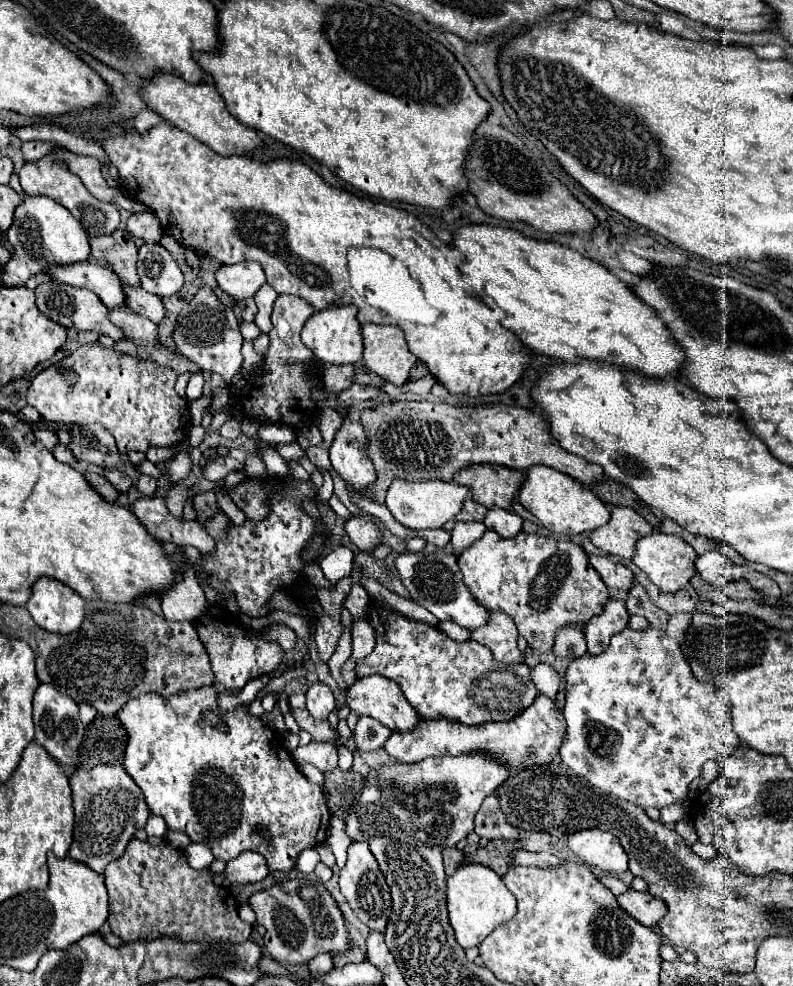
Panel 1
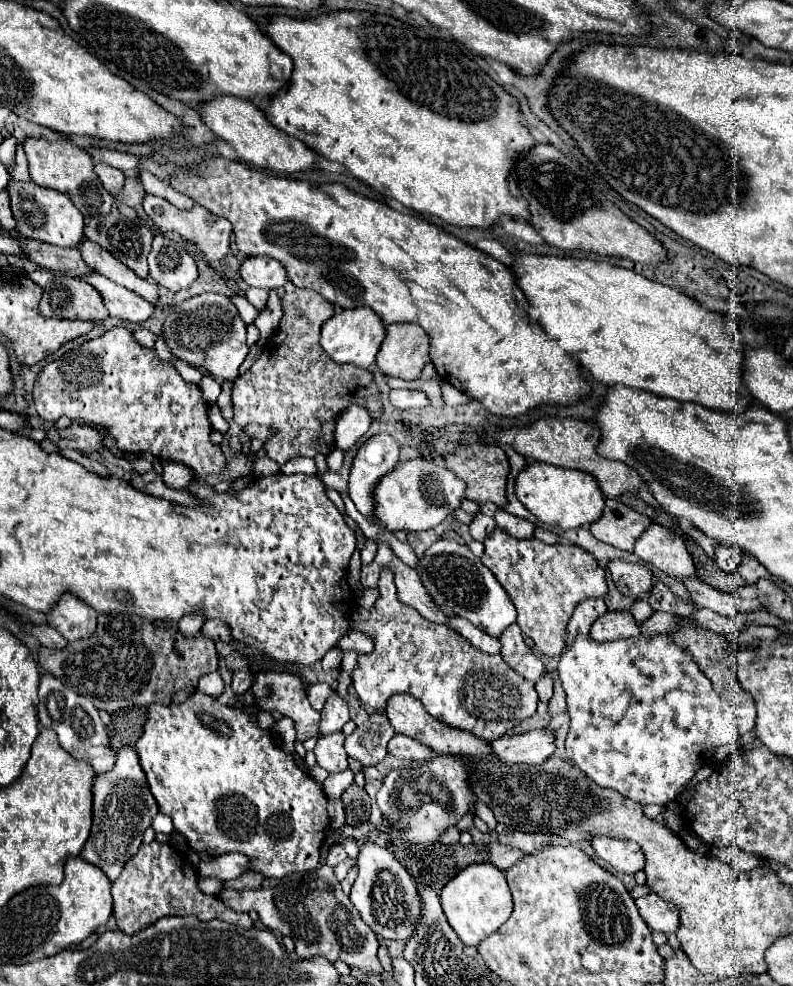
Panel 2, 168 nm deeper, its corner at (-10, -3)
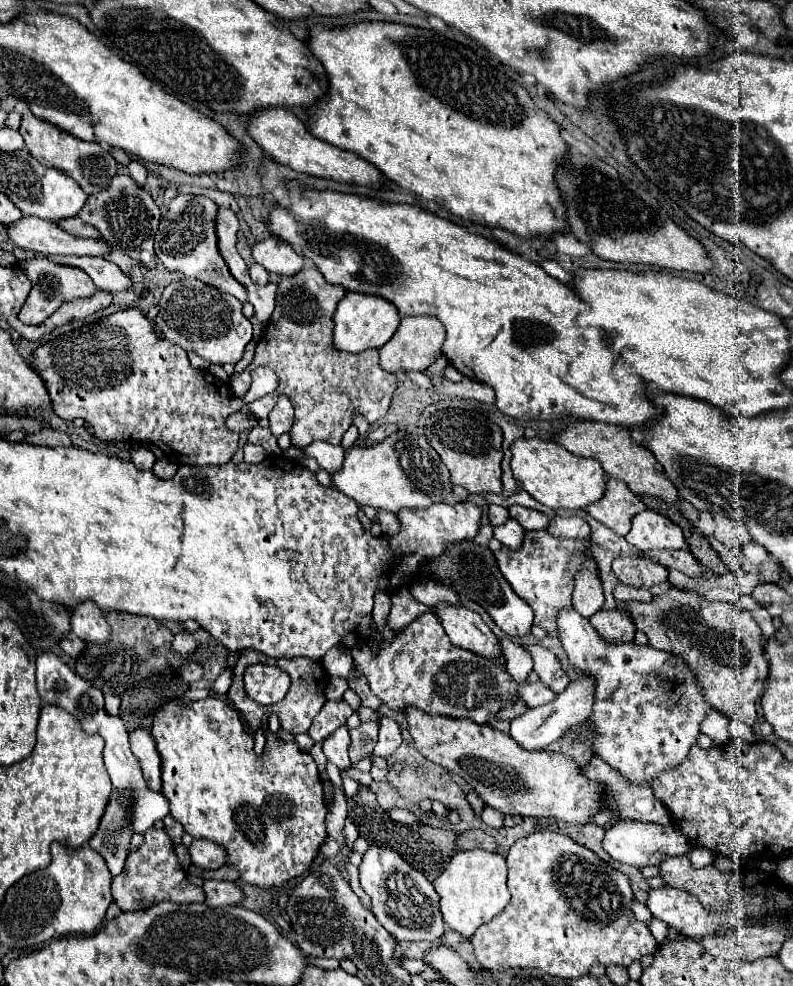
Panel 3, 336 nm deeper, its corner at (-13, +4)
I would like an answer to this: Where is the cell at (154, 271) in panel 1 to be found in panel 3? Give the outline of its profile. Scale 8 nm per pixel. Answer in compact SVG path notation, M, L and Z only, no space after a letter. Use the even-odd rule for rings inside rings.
M179 194L171 200L167 214L161 218L161 224L155 234L155 254L163 266L171 272L179 272L187 278L197 278L209 286L219 288L225 294L235 296L241 304L247 302L247 288L241 286L229 272L227 264L219 256L215 242L215 214L217 204L205 196Z

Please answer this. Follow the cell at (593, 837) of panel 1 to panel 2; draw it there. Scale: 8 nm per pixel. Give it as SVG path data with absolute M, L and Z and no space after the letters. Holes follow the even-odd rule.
M594 837L592 847L596 855L606 861L618 873L638 873L644 869L644 853L634 841L612 839L612 837Z

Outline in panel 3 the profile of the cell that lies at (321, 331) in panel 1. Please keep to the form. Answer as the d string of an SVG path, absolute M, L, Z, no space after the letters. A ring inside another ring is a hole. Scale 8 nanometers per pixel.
M347 292L347 296L337 304L333 322L335 322L333 346L341 352L359 354L359 352L381 348L383 344L387 344L399 326L399 314L397 314L397 308L381 296Z

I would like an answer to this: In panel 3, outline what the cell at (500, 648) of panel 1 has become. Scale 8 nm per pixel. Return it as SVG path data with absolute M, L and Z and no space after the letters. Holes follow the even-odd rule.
M529 644L529 646L525 646L525 650L531 654L533 670L539 674L539 680L545 686L549 686L555 694L559 694L561 690L567 688L569 678L563 672L557 656L551 650L547 650L547 648L539 646L539 644Z

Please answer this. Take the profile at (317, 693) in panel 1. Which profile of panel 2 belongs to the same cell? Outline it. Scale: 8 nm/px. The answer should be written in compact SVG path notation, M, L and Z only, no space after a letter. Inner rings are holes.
M330 695L330 699L326 701L324 709L322 709L322 719L320 719L320 735L330 735L340 731L346 723L350 721L348 715L348 705L346 701L338 699L338 695Z

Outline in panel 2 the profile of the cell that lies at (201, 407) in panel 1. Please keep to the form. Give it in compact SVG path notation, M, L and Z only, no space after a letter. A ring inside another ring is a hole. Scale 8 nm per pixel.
M296 287L282 297L282 311L284 315L276 335L268 341L260 359L236 379L232 391L234 421L240 427L250 423L276 427L276 435L268 439L264 447L268 457L280 465L298 455L328 455L336 447L336 419L350 405L362 405L374 421L380 419L384 411L372 371L356 365L336 365L318 343L320 327L336 313L332 303L318 291Z

